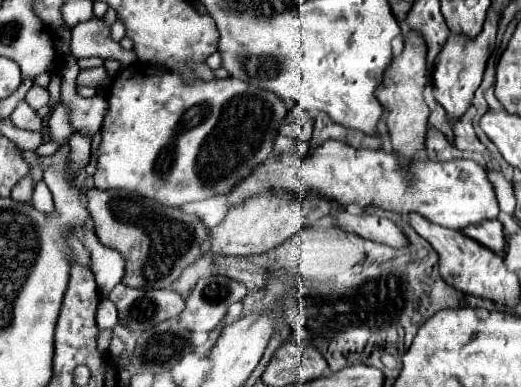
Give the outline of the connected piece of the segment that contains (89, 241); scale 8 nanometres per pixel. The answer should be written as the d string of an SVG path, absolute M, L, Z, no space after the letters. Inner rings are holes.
M88 220L88 228L84 232L86 234L82 236L82 242L90 252L90 270L96 278L96 288L98 288L100 296L106 296L122 280L124 260L116 250L106 248L98 242L90 220Z

